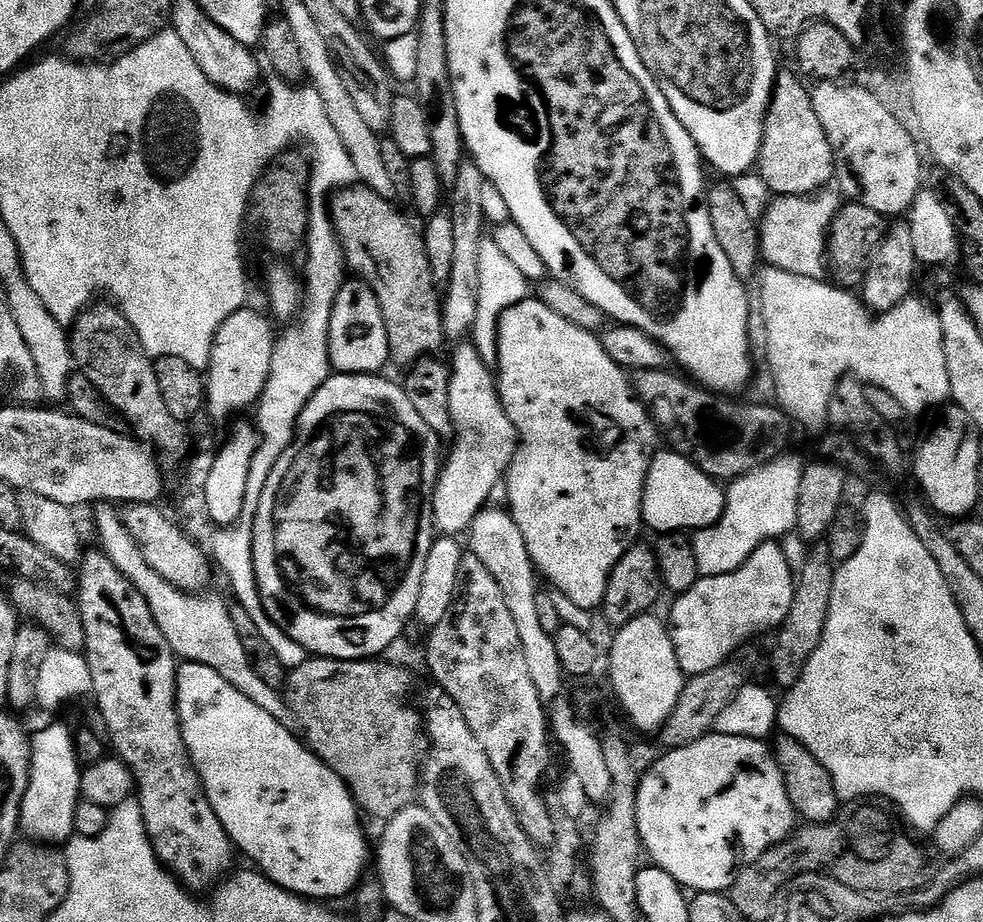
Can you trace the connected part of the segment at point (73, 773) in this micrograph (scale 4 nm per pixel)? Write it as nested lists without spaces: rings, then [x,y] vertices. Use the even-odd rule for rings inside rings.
[[[52,724],[31,737],[32,769],[30,783],[20,811],[20,832],[29,841],[49,846],[64,846],[74,836],[76,807],[80,805],[80,774],[82,765],[76,754],[73,729]]]

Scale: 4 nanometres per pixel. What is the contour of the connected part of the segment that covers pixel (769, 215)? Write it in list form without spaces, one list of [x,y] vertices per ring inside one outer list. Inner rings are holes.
[[[821,190],[810,196],[775,197],[758,220],[763,263],[802,278],[825,279],[830,268],[828,232],[841,207],[842,196],[836,190]]]

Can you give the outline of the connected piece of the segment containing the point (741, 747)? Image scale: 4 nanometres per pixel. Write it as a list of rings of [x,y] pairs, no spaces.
[[[709,734],[698,742],[663,754],[665,756],[654,761],[652,769],[640,778],[636,817],[643,851],[655,867],[666,870],[666,874],[677,880],[683,889],[693,893],[727,893],[741,868],[762,858],[773,844],[787,840],[798,824],[773,749],[763,740]]]

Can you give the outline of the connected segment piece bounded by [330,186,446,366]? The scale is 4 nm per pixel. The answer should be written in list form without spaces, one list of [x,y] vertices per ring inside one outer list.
[[[363,186],[341,188],[330,197],[332,224],[344,248],[347,271],[353,277],[365,280],[378,298],[378,306],[384,315],[391,363],[411,366],[439,353],[436,351],[440,347],[445,347],[444,309],[441,289],[434,282],[434,274],[430,274],[430,258],[426,258],[423,235],[395,208],[396,206],[393,201],[382,198],[374,190]]]

